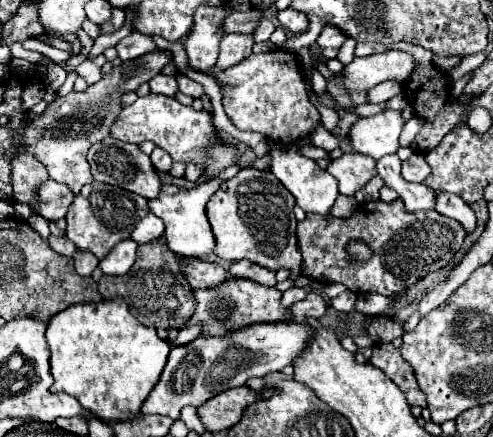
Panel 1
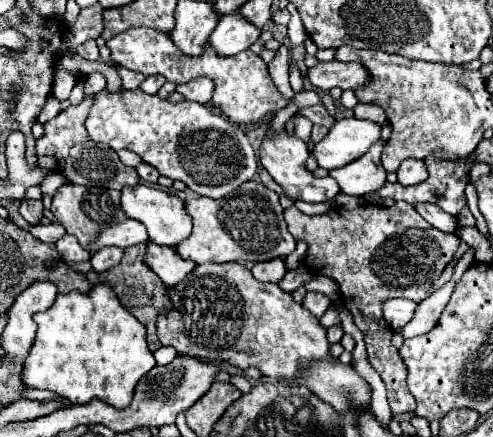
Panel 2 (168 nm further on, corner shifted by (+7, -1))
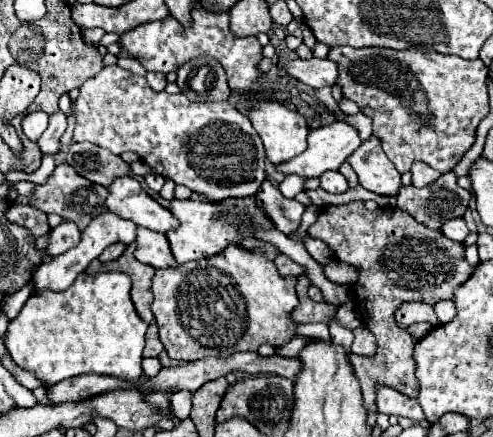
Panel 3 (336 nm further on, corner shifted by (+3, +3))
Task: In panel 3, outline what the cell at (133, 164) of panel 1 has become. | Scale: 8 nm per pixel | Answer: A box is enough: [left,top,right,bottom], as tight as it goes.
[67,143,129,187]

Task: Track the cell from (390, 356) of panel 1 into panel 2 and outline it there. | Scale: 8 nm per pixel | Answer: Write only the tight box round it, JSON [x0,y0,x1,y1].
[285,201,459,411]

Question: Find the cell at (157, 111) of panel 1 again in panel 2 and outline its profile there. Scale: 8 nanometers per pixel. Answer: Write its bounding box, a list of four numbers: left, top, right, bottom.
[85,89,257,199]

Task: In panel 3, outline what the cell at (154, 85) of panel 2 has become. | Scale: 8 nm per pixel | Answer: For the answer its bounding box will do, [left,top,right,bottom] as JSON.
[145,73,167,91]

